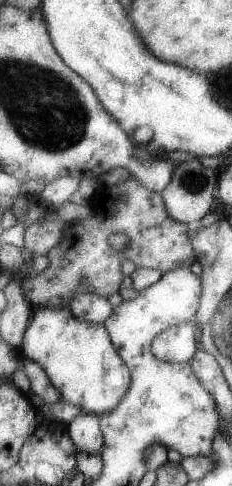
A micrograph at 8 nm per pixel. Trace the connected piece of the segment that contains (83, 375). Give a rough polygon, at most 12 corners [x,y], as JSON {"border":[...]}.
{"border":[[35,307],[22,354],[63,401],[112,414],[133,370],[106,324]]}

